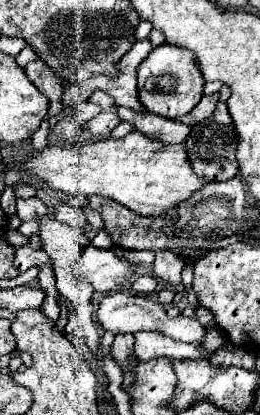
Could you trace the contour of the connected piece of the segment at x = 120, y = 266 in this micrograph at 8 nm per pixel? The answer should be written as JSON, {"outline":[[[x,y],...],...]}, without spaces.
{"outline":[[[88,245],[82,253],[78,273],[94,291],[114,291],[134,273],[134,265],[118,259],[110,249]]]}

